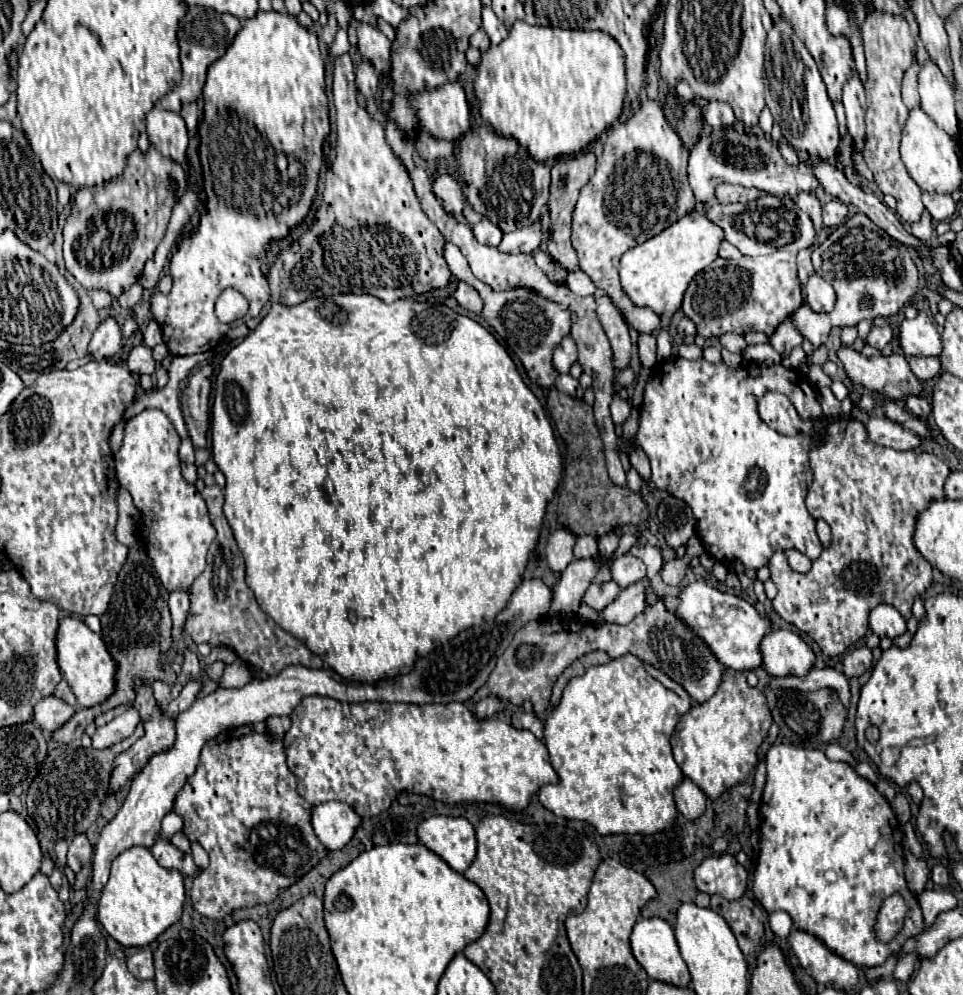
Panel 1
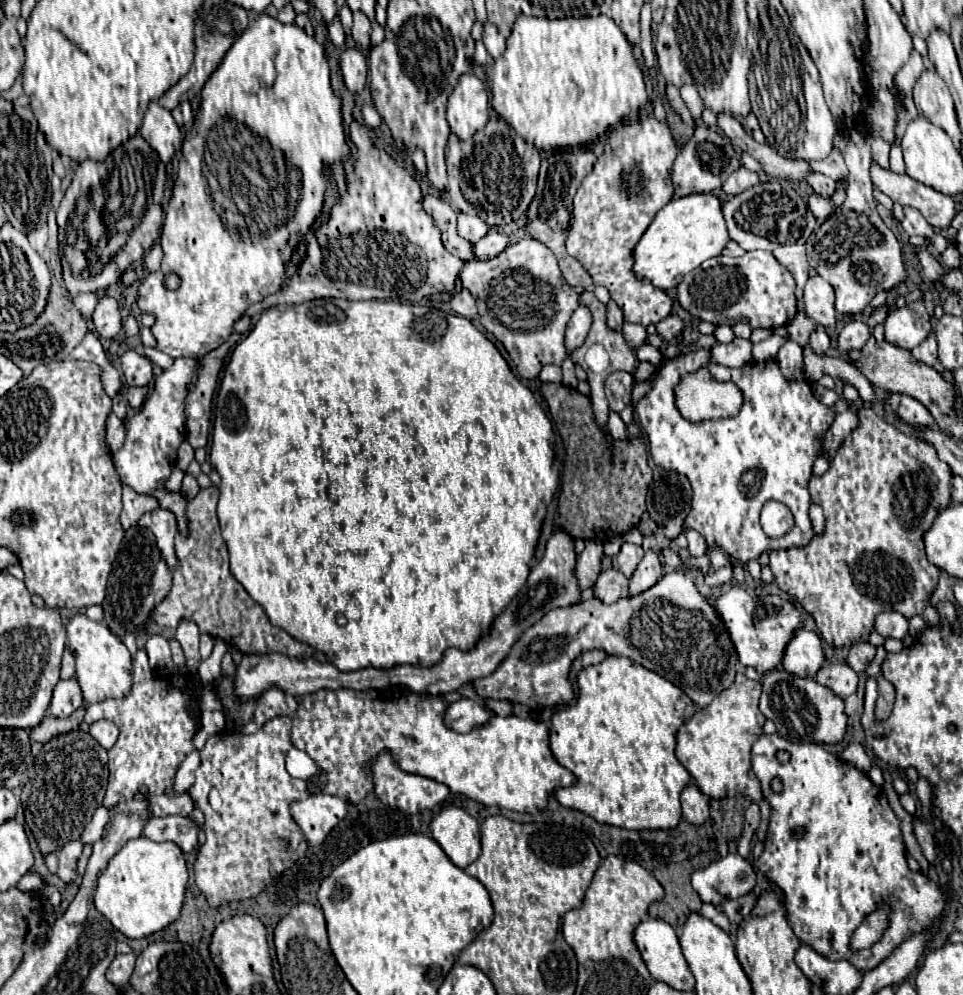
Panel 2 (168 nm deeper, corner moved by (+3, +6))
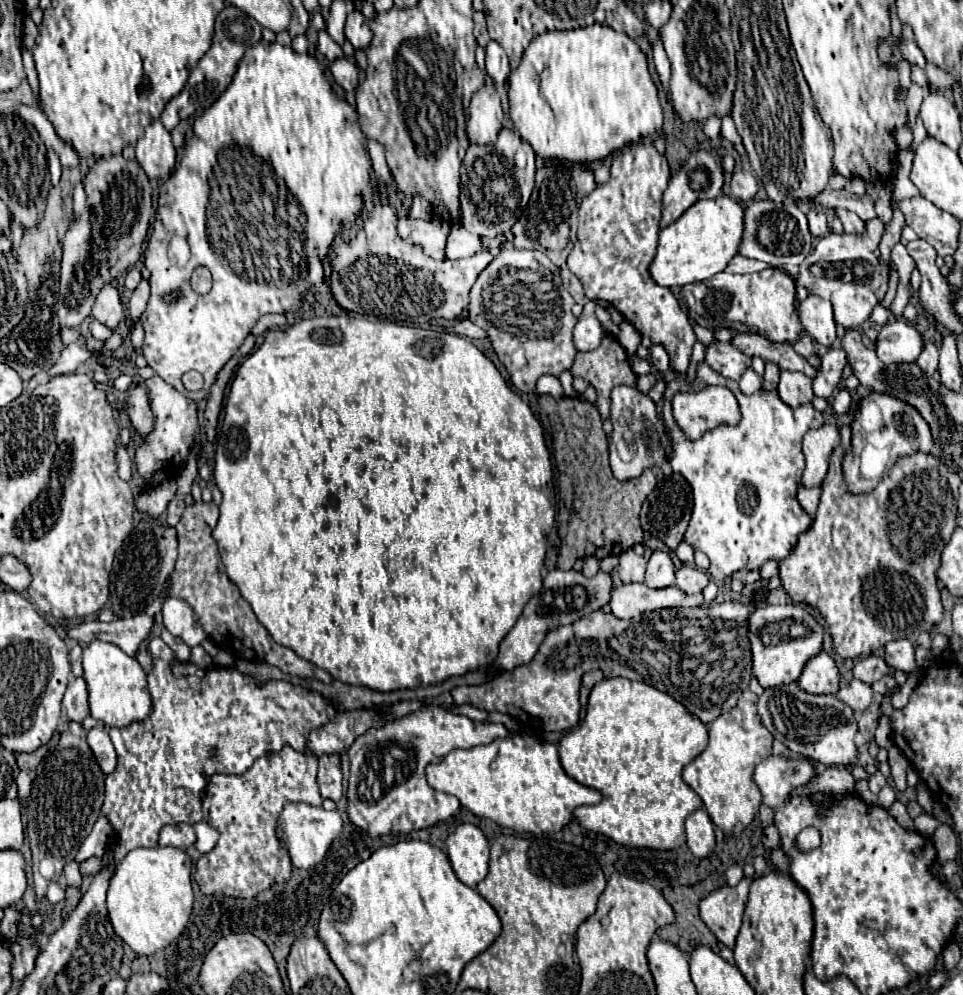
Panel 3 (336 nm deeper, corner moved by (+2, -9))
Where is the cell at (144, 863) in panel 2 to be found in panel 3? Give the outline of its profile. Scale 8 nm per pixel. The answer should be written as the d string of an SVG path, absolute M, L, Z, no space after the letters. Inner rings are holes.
M174 846L134 848L116 866L108 888L108 916L114 932L136 952L150 956L172 944L192 914L192 858Z

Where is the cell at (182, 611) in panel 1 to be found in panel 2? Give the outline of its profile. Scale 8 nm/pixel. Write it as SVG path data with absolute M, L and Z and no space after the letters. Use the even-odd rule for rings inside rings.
M155 509L145 513L139 519L139 525L153 531L153 535L157 537L157 547L161 551L161 557L165 559L169 571L173 573L175 569L179 569L179 559L175 553L175 535L177 535L177 521L173 517L173 513L169 513L167 509Z

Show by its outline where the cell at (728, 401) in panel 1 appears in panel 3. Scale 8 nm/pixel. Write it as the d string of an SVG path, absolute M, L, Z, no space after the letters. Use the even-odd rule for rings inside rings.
M704 362L698 364L698 378L694 384L686 384L684 378L676 378L668 384L666 392L664 392L664 412L662 418L666 420L666 426L670 428L670 436L672 436L672 450L670 450L670 466L674 468L674 472L682 474L690 486L692 486L692 494L694 494L694 510L692 510L692 518L686 530L684 540L694 548L694 550L702 550L708 558L710 558L710 576L714 580L724 580L726 576L732 576L738 570L756 570L760 568L766 560L784 560L796 540L798 534L804 532L806 528L810 528L812 520L810 516L802 510L802 506L798 504L796 498L796 490L804 472L804 454L802 454L802 436L810 430L810 428L820 428L824 424L822 414L814 410L812 404L802 404L798 408L790 408L786 406L780 398L778 392L766 392L766 390L758 390L752 396L746 396L740 392L738 382L722 378L720 374L716 374L710 366L706 366ZM706 386L726 386L738 400L740 404L740 424L736 426L718 426L712 432L708 432L708 442L688 442L684 432L676 426L668 422L670 416L670 400L674 398L676 392L682 390L702 390Z

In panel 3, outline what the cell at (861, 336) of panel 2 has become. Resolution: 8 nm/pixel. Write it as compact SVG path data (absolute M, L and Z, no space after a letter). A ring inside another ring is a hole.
M830 348L822 356L822 364L818 366L816 376L812 378L812 382L814 382L814 394L820 396L820 398L824 398L824 400L830 400L830 396L838 388L838 382L840 382L844 366L846 366L846 356L844 356L842 348L836 348L836 350Z

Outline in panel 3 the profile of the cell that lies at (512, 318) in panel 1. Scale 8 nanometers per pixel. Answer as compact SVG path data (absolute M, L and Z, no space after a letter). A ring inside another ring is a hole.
M514 248L502 250L480 272L480 276L478 276L478 280L470 292L470 320L488 332L488 338L494 346L494 352L498 354L502 364L506 366L514 388L518 388L524 394L534 392L536 380L540 376L544 376L544 374L558 376L560 372L564 372L572 366L574 356L578 352L574 348L574 342L572 342L572 330L578 322L572 314L572 306L574 306L574 298L562 286L560 270L540 250L514 250ZM516 352L524 354L522 368L514 368L512 356Z

